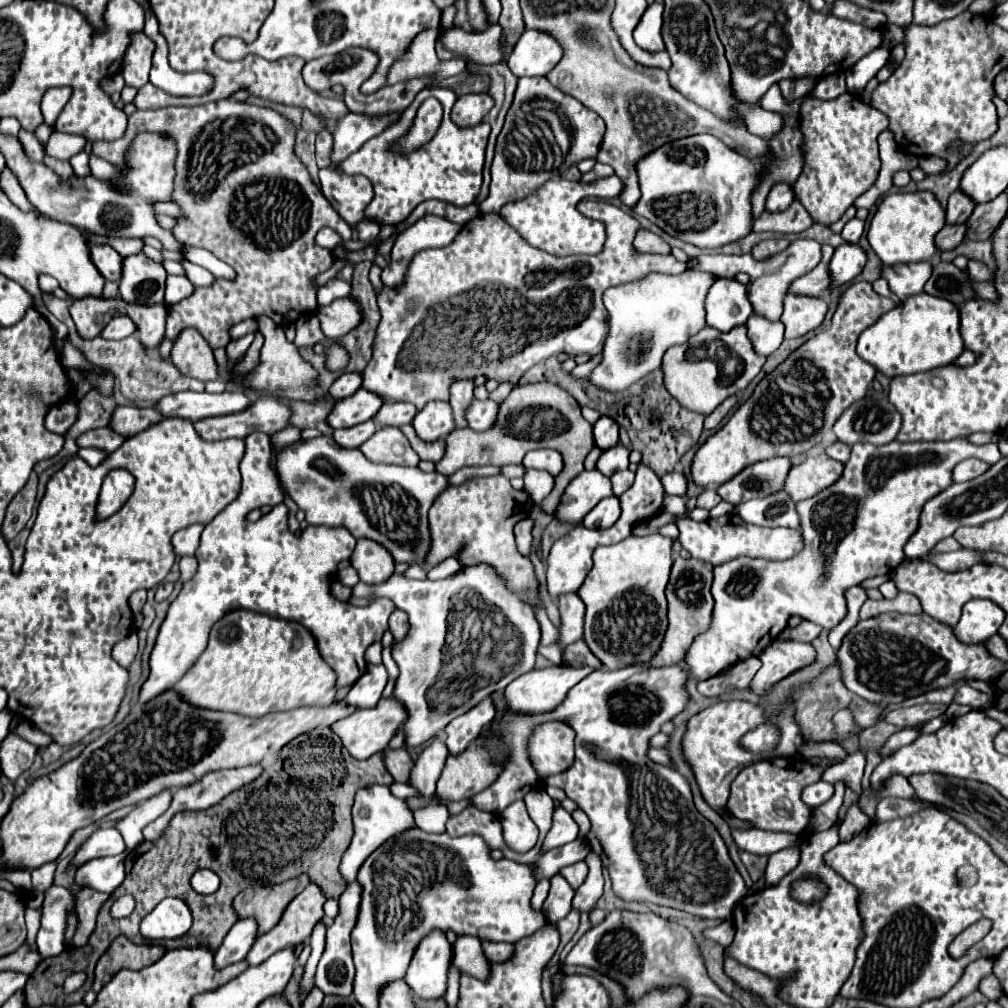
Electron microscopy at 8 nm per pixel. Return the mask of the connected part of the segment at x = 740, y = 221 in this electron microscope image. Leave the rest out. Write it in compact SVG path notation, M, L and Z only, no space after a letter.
M691 135L685 139L677 139L665 143L657 149L657 163L643 157L637 163L641 199L633 207L633 213L653 221L665 233L693 243L697 247L721 247L745 237L751 231L751 191L759 181L759 173L765 165L765 159L745 159L743 155L729 149L725 143L719 143L713 135Z

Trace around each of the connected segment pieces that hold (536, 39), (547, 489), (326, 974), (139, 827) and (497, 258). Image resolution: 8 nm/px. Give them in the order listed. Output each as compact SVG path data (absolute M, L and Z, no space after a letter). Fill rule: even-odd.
M527 29L517 41L507 65L515 77L547 75L561 59L561 47L551 35Z
M525 469L523 481L525 481L525 491L533 499L533 503L541 503L555 487L555 477L551 473L537 469Z
M357 881L349 885L341 897L339 897L339 913L335 921L327 927L327 945L323 951L323 957L317 965L315 973L315 985L323 993L333 993L333 995L351 995L353 989L353 977L355 977L355 967L353 967L353 957L351 957L351 943L349 943L349 933L353 929L353 921L357 919L357 905L361 901L361 887Z
M165 791L157 797L151 797L149 801L143 801L123 819L119 819L115 829L121 833L121 837L125 839L125 845L129 845L129 849L135 849L137 845L143 843L143 829L169 807L169 801L171 801L171 791Z
M583 199L579 209L586 217L605 223L606 241L599 255L549 255L547 251L531 247L497 213L477 215L471 219L447 247L419 251L407 267L405 283L397 287L383 287L379 293L381 323L377 329L373 359L361 373L361 387L379 395L381 399L409 401L421 409L433 399L449 401L449 389L457 379L475 379L483 375L487 379L495 379L497 383L515 385L519 377L537 361L567 351L567 335L569 355L597 355L607 331L607 311L601 301L603 291L613 285L637 281L651 271L677 275L685 271L687 265L677 261L673 255L635 251L633 237L639 229L639 221L619 207L607 201Z

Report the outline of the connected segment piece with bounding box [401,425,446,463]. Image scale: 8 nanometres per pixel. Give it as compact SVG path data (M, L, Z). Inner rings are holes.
M403 425L403 427L401 427L401 431L407 435L407 439L409 439L411 447L419 453L419 457L421 457L421 459L429 459L429 461L433 461L433 463L437 463L441 460L446 448L446 444L443 439L439 439L439 441L431 441L431 443L421 441L421 439L415 435L415 429L413 429L411 425Z

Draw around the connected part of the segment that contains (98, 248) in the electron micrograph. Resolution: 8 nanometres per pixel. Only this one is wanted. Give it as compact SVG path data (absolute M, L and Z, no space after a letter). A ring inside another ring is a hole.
M91 245L91 259L107 281L121 279L121 255L109 245Z

